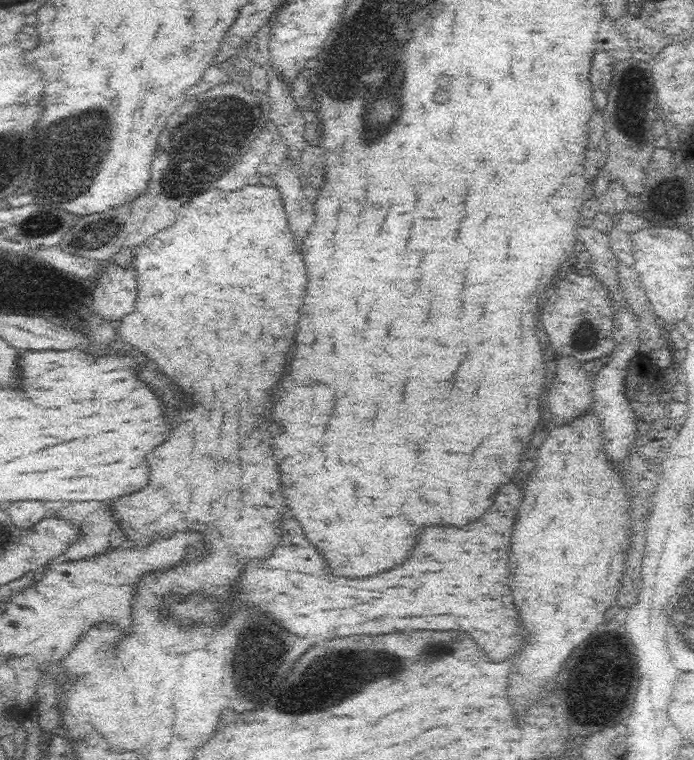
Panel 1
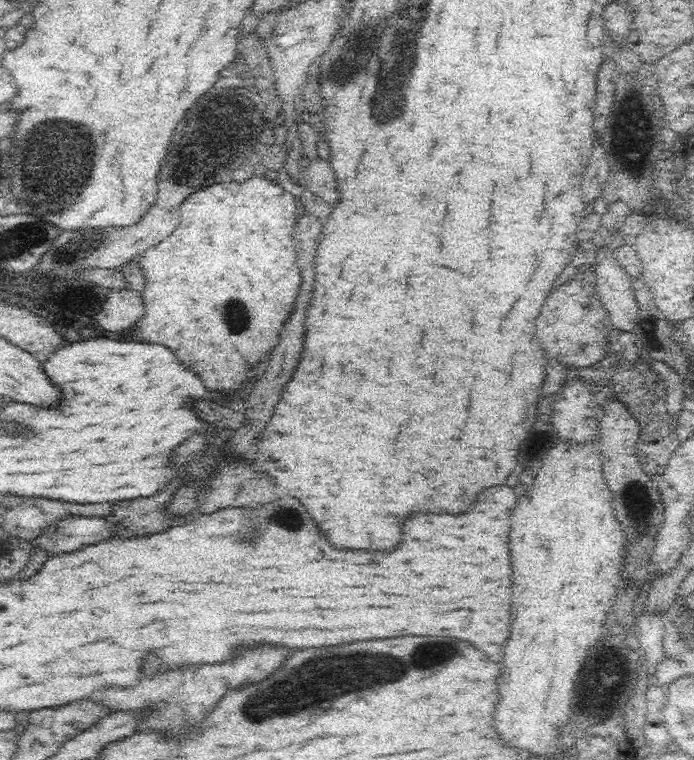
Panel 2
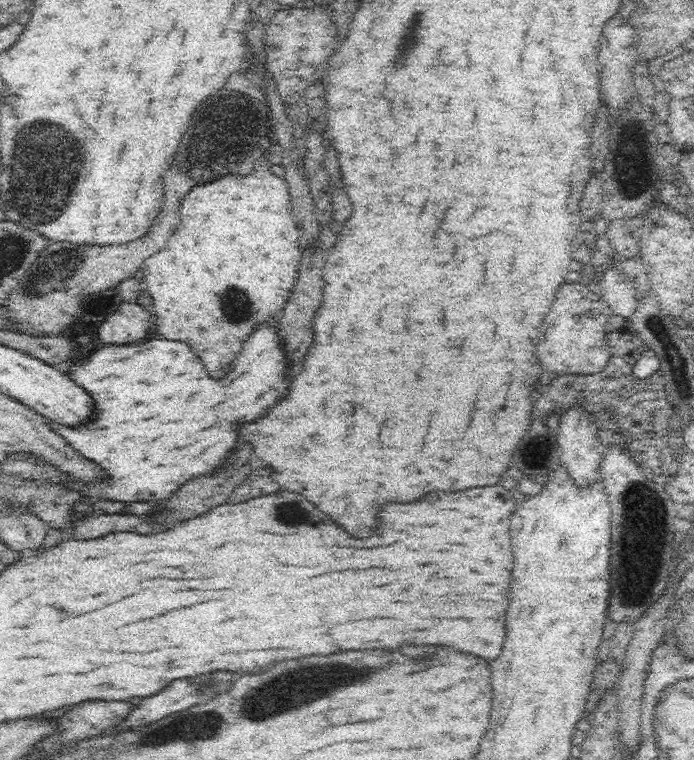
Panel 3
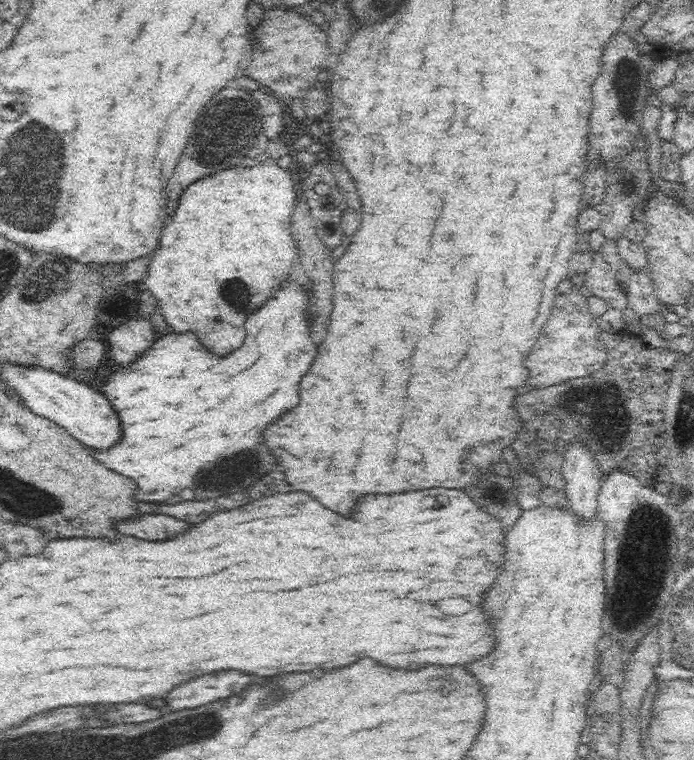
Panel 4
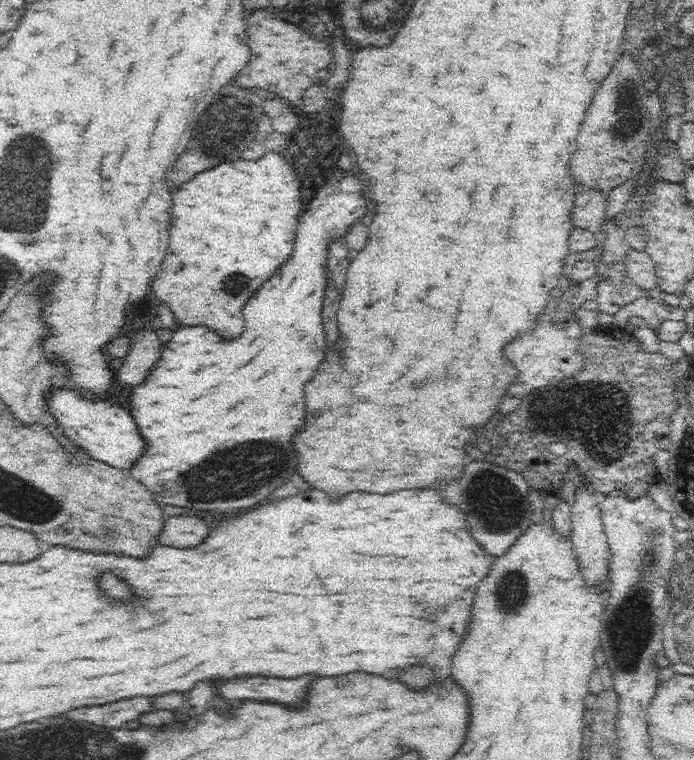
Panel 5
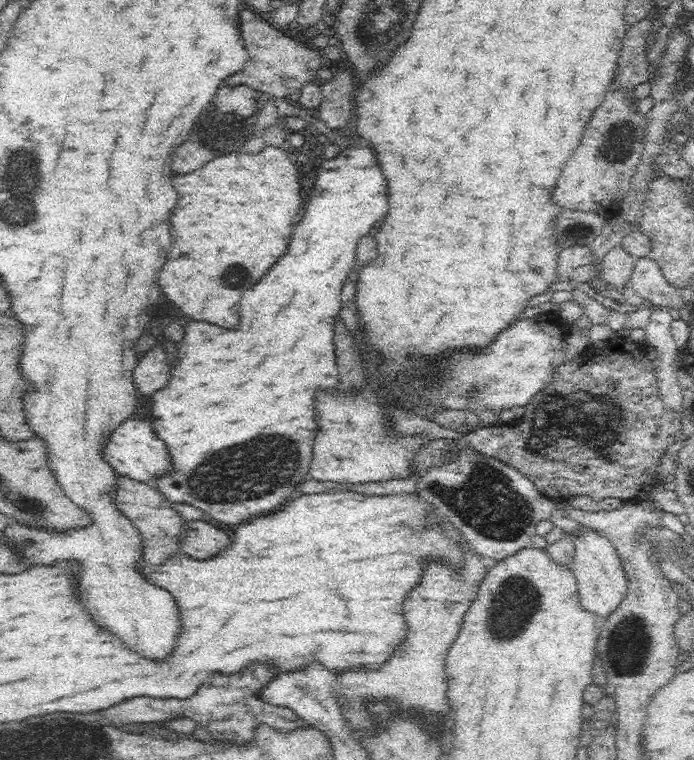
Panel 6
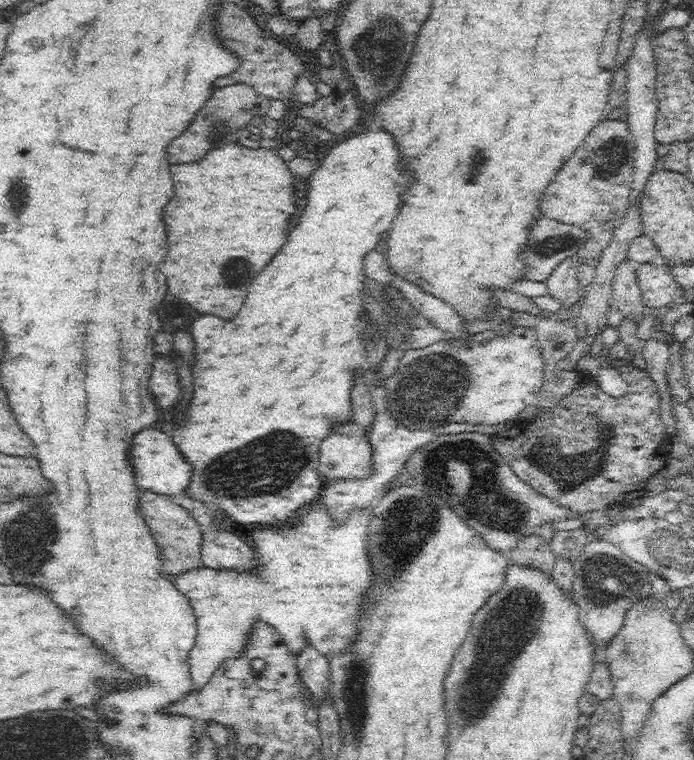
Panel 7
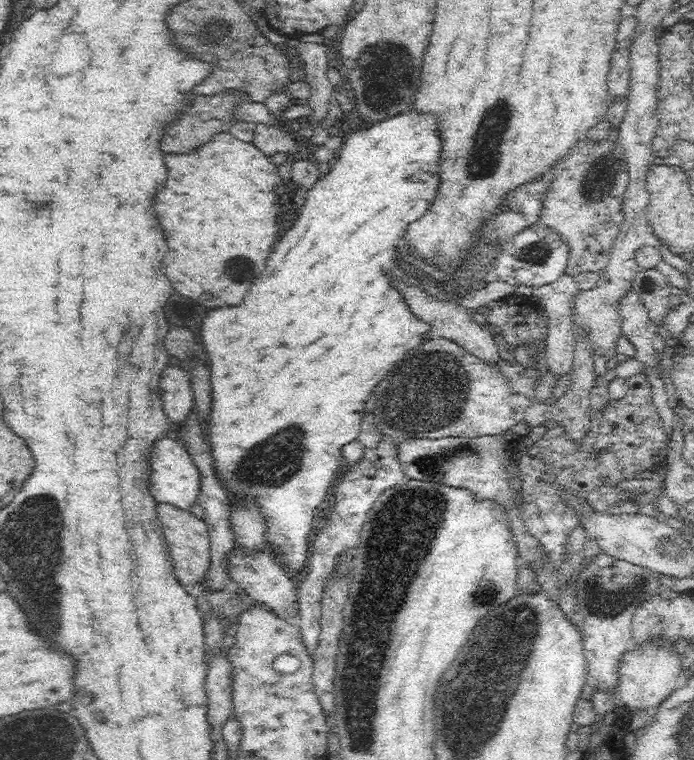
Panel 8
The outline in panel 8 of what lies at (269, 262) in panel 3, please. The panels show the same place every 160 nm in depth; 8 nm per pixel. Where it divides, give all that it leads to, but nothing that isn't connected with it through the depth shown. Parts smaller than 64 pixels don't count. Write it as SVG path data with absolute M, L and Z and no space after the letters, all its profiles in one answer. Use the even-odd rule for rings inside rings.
M229 132L216 135L200 152L188 156L166 156L170 170L168 184L156 200L156 214L164 226L168 254L162 262L168 280L182 296L192 298L206 308L238 306L256 276L262 274L272 246L278 240L278 214L282 210L278 184L282 182L278 166L252 143L241 142Z

